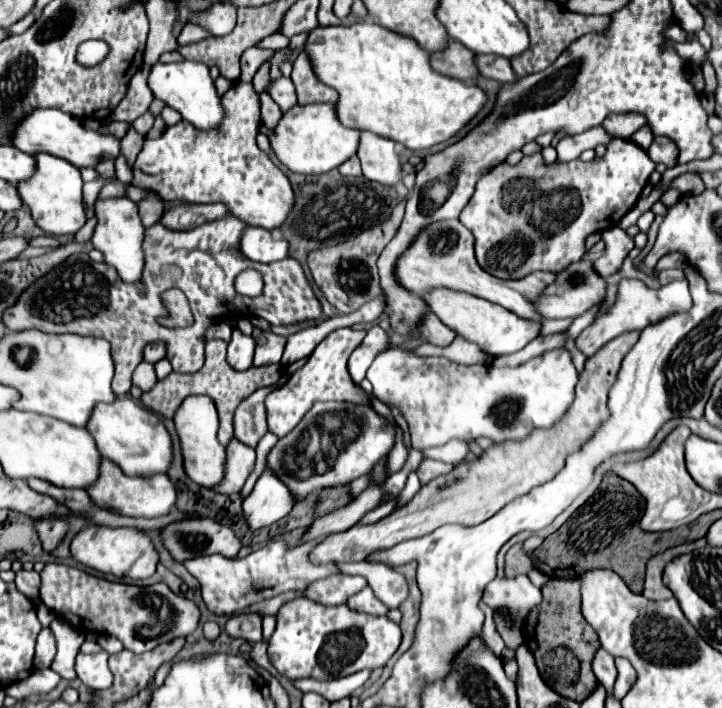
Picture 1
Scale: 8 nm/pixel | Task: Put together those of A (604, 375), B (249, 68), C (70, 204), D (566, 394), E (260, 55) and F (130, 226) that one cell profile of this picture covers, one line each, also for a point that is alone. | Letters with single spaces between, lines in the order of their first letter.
A
B E
C
D
F

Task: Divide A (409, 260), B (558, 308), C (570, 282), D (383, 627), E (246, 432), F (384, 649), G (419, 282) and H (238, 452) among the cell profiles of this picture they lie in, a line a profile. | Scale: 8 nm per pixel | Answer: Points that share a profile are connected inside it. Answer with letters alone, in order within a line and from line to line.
A G
B C
D F
E
H

